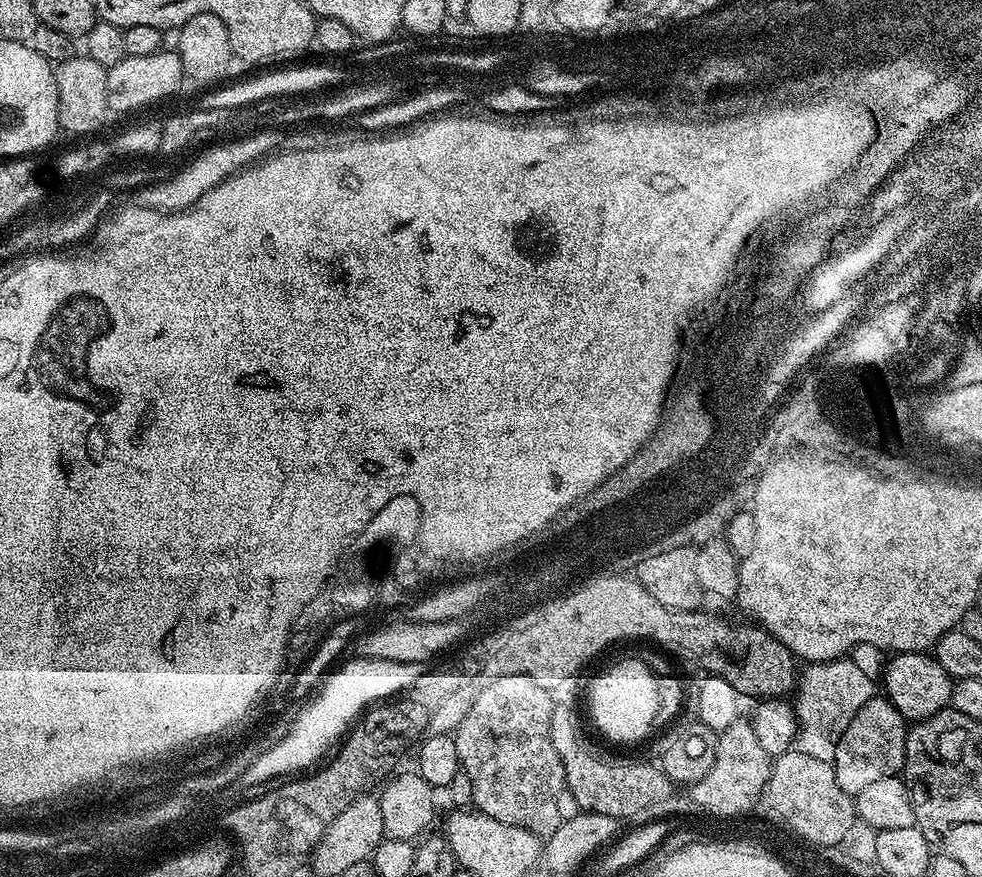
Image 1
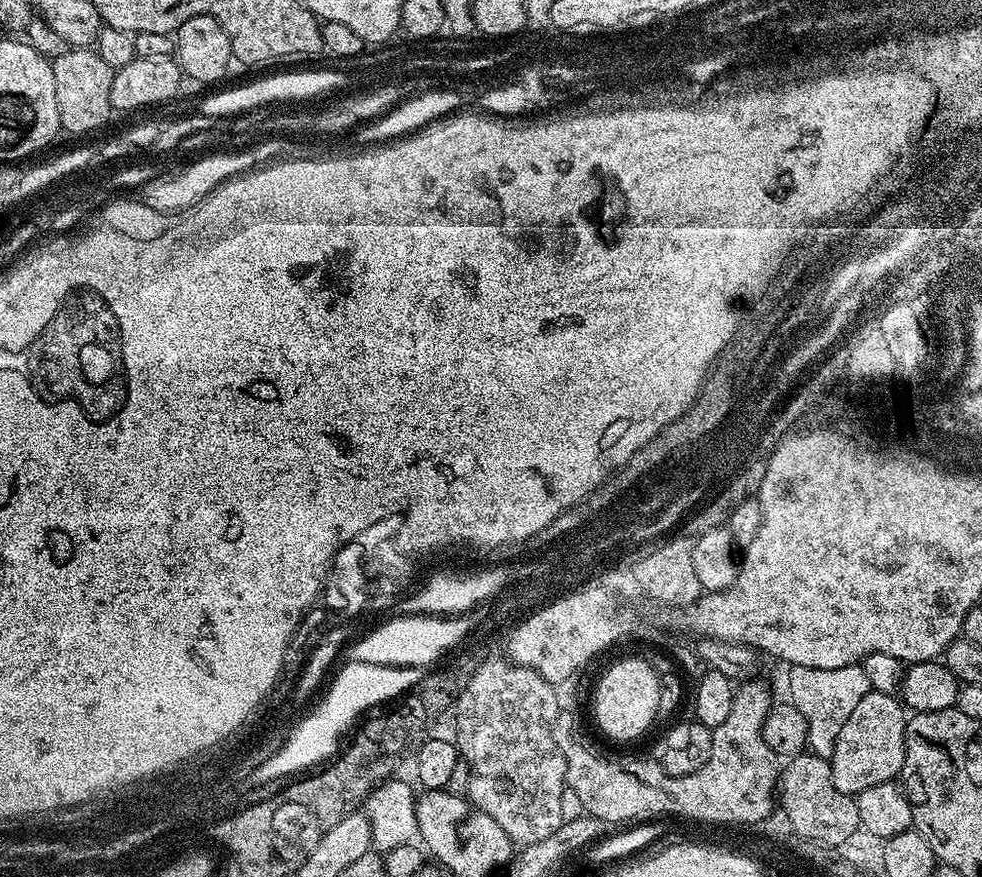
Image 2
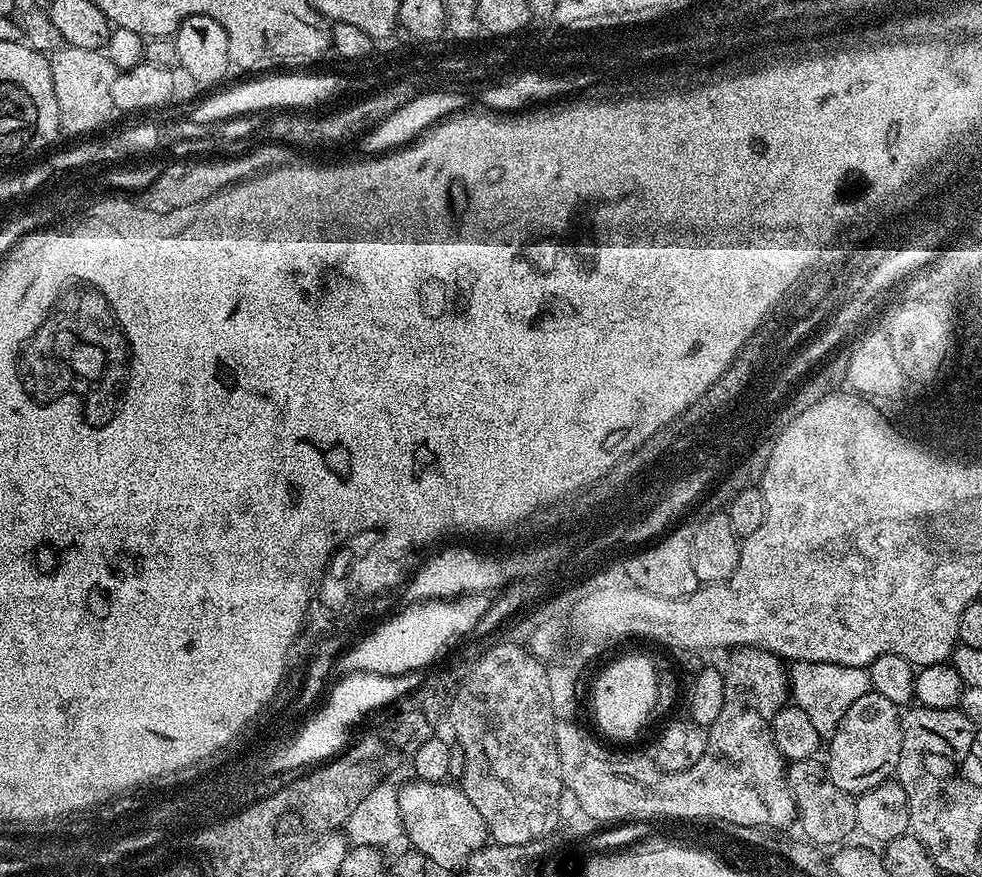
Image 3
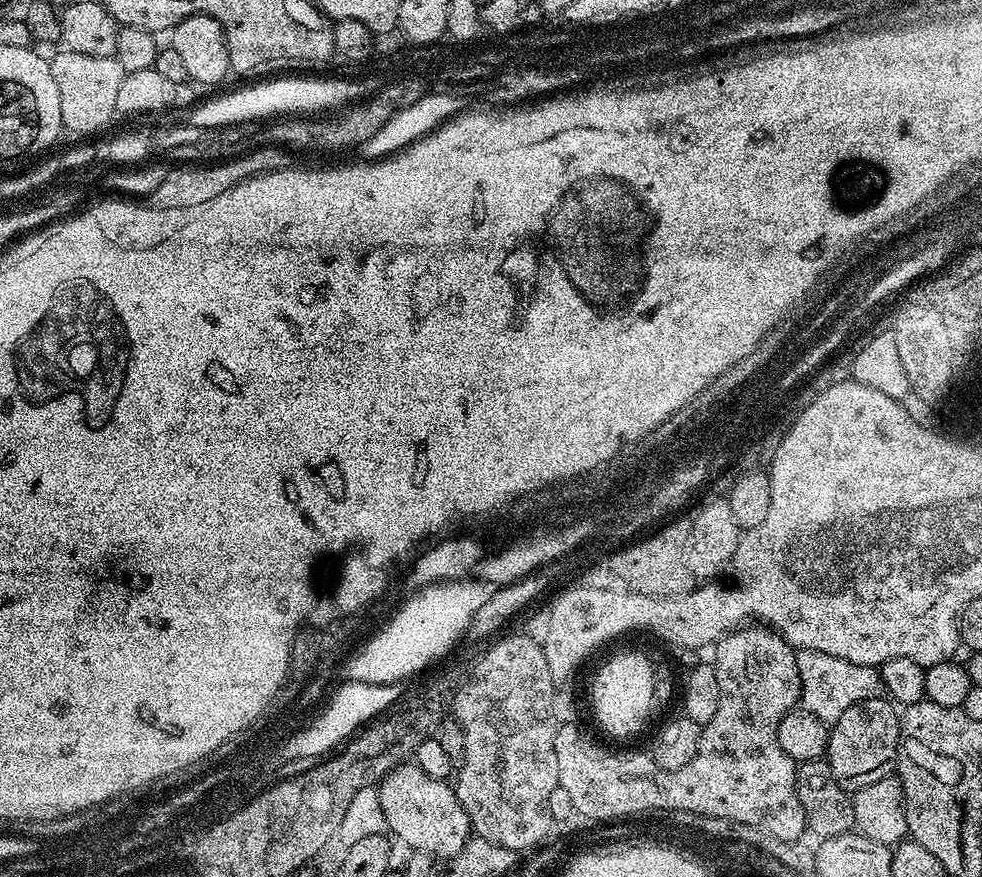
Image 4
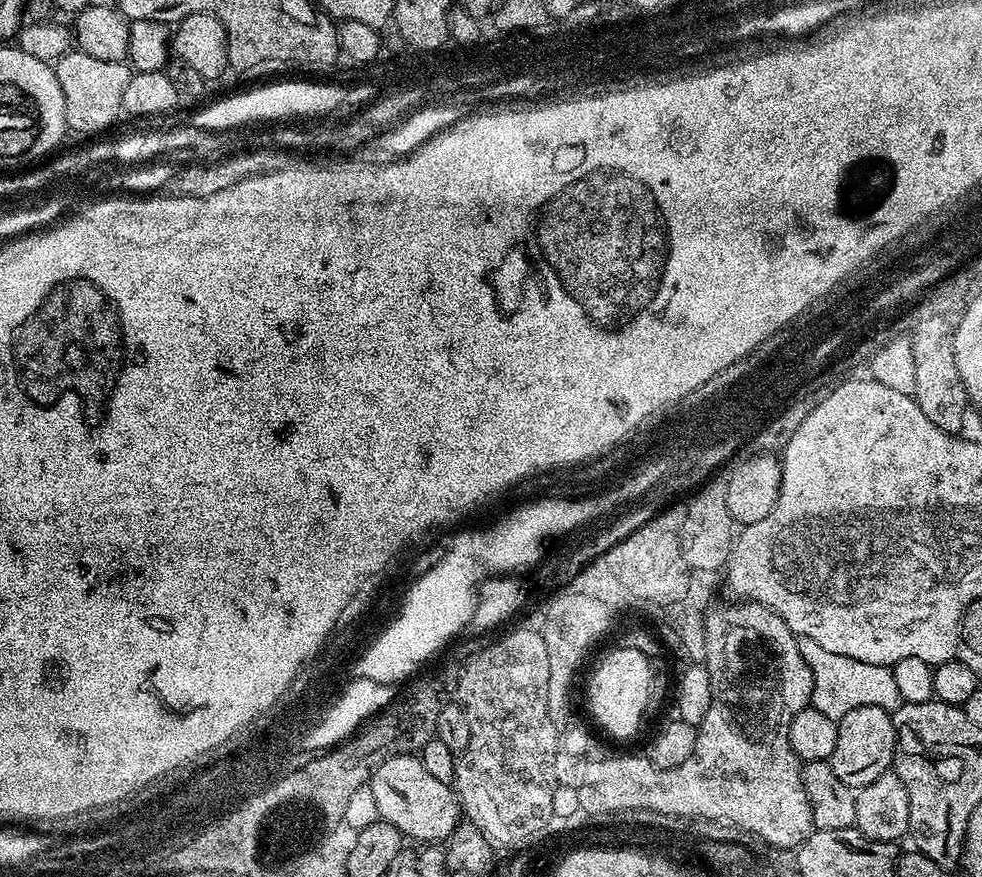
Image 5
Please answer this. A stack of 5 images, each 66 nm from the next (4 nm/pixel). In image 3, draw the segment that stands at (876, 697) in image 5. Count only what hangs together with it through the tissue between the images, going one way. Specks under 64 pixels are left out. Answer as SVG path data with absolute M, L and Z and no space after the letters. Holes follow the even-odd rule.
M797 660L790 668L790 696L791 699L814 722L814 730L818 730L821 738L830 738L840 725L840 720L872 687L868 668L842 666L830 662L806 662Z

